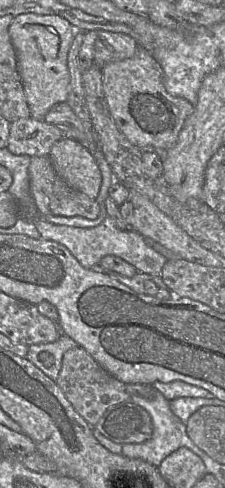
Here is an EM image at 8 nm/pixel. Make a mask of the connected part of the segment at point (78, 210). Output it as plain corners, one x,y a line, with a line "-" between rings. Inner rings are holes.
49,156
31,157
28,175
30,193
41,216
99,216
97,201
69,186
56,173

